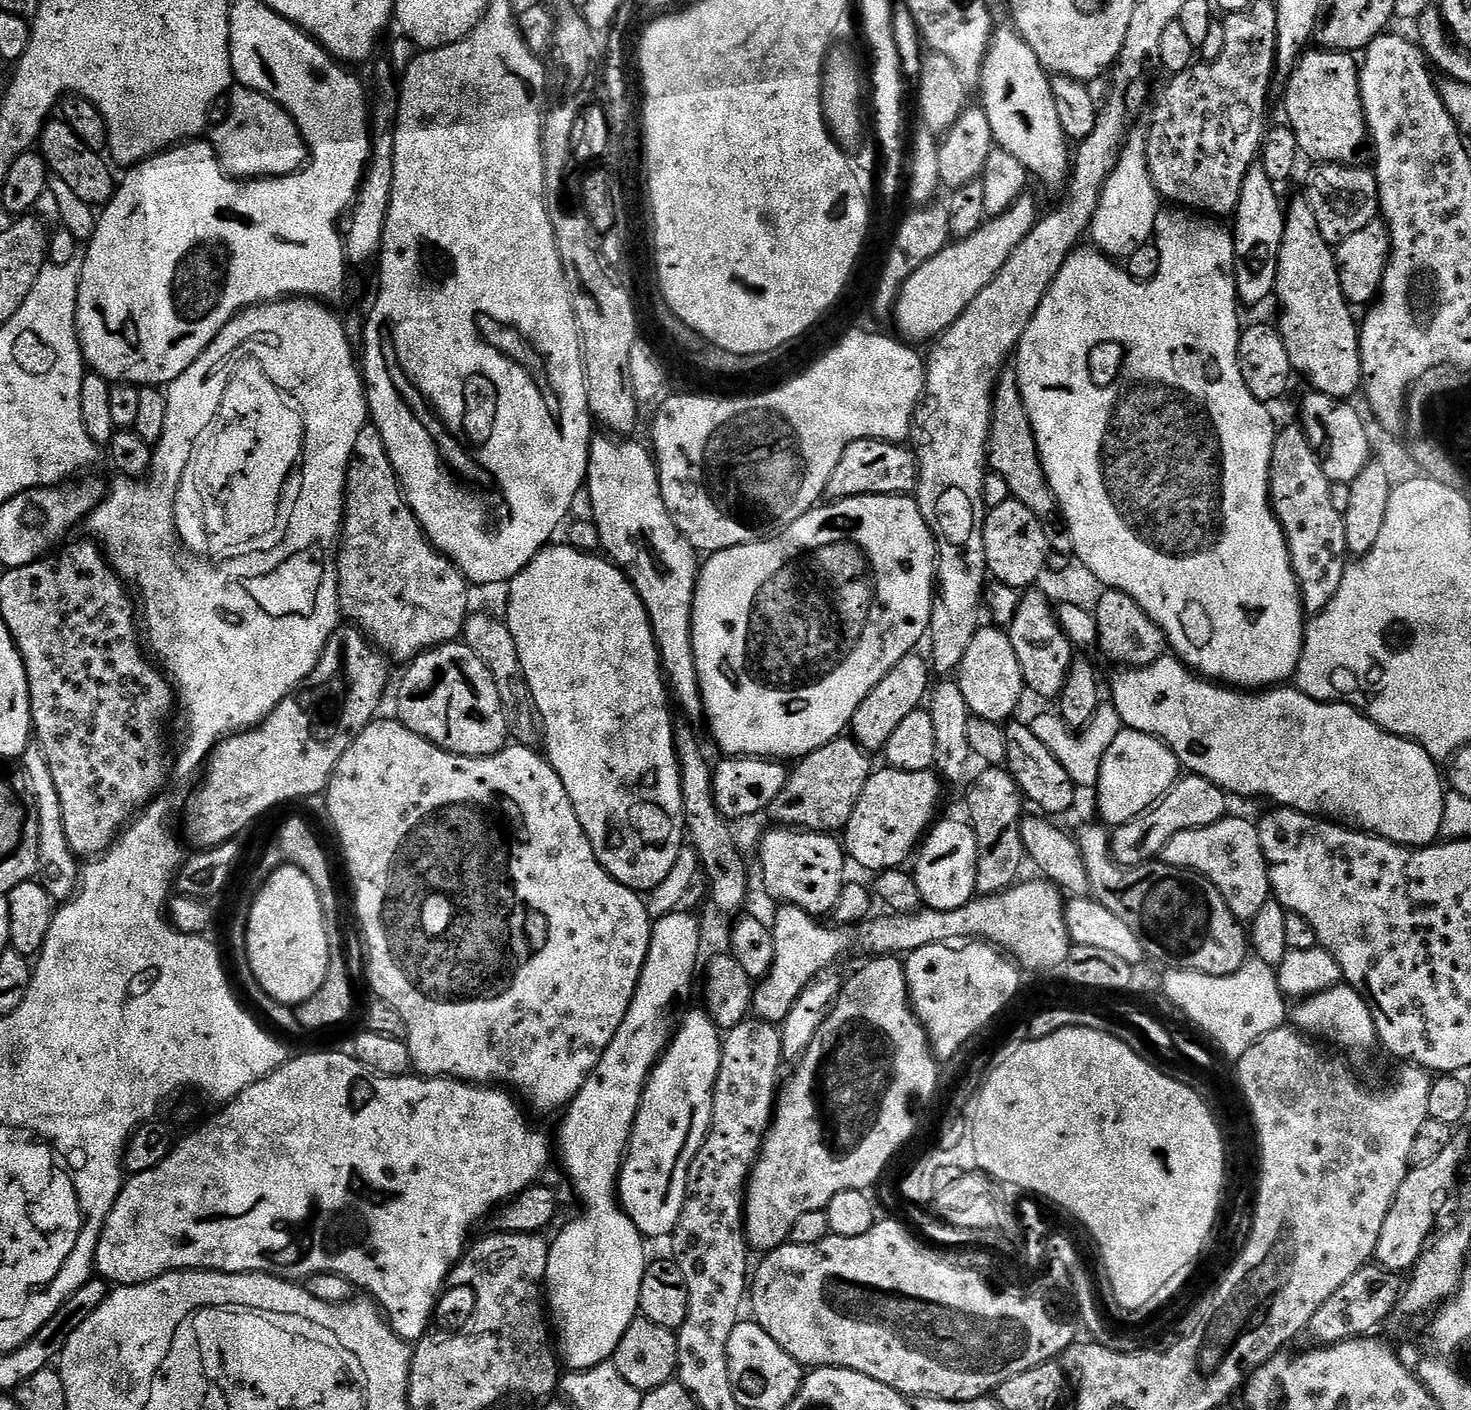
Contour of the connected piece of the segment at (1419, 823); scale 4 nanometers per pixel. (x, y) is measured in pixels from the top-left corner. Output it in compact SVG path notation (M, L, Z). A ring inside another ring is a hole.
M1165 654L1144 668L1120 670L1120 673L1112 680L1110 702L1118 710L1120 723L1125 729L1157 736L1179 758L1181 765L1191 775L1201 776L1214 782L1214 786L1224 789L1225 793L1231 794L1233 797L1235 797L1234 795L1265 796L1266 799L1273 800L1273 805L1281 808L1292 808L1296 812L1319 814L1329 821L1339 822L1361 832L1370 832L1373 836L1381 836L1383 840L1389 840L1395 844L1403 844L1405 848L1426 848L1430 844L1437 843L1442 826L1442 806L1446 791L1442 772L1436 769L1439 768L1437 761L1432 760L1430 754L1426 754L1422 745L1383 732L1377 724L1367 720L1358 709L1352 708L1348 704L1315 700L1295 686L1273 686L1267 690L1237 690L1232 686L1221 686L1207 678L1197 678L1192 669L1187 668L1181 660L1176 659L1175 655L1172 654Z

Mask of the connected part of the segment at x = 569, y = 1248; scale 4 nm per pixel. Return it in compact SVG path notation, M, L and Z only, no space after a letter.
M677 910L657 919L652 926L652 937L650 938L650 946L646 954L646 962L642 966L642 974L640 981L636 987L634 998L630 1002L630 1006L626 1010L626 1018L622 1018L622 1026L618 1026L618 1030L614 1034L614 1038L610 1042L610 1046L606 1046L606 1050L602 1054L602 1058L597 1062L594 1071L586 1078L586 1082L582 1086L582 1090L572 1099L566 1111L563 1113L564 1121L560 1124L560 1160L564 1163L564 1172L568 1175L568 1180L572 1183L572 1188L576 1191L578 1199L584 1203L584 1213L576 1216L560 1233L556 1236L556 1241L551 1241L548 1250L548 1265L546 1266L546 1274L544 1275L543 1287L546 1289L546 1308L550 1313L550 1324L554 1329L555 1339L558 1341L558 1356L562 1361L565 1369L573 1372L581 1372L587 1368L593 1368L599 1364L607 1364L611 1361L613 1354L618 1350L618 1342L622 1342L622 1334L626 1334L626 1330L633 1324L640 1310L640 1290L642 1288L642 1274L646 1267L646 1259L644 1260L644 1244L645 1237L640 1235L640 1231L634 1226L634 1222L626 1215L623 1208L618 1203L618 1181L620 1178L620 1168L624 1164L624 1158L628 1151L628 1142L632 1138L632 1127L636 1121L638 1114L638 1106L640 1099L644 1093L644 1086L648 1082L648 1075L652 1073L652 1067L656 1065L660 1055L672 1040L672 1034L678 1027L678 1013L685 1007L684 1003L688 1000L688 995L692 992L692 979L697 979L698 968L696 972L696 955L700 952L700 924L685 910Z

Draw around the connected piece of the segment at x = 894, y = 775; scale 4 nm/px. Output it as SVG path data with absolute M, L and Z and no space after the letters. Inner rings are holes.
M887 766L881 767L882 770L873 771L872 777L866 782L866 786L862 790L862 794L858 798L858 802L854 806L854 814L850 814L850 822L842 830L842 843L847 859L852 860L860 868L865 868L869 874L875 874L878 872L884 872L888 868L899 868L905 862L904 859L911 857L914 852L914 847L921 841L922 835L931 827L932 821L935 819L934 812L938 808L938 782L940 783L939 777L935 771L929 770L926 772L907 772L901 768L890 768Z

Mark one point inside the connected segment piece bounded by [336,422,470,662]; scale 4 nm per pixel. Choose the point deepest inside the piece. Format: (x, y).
(407, 597)

